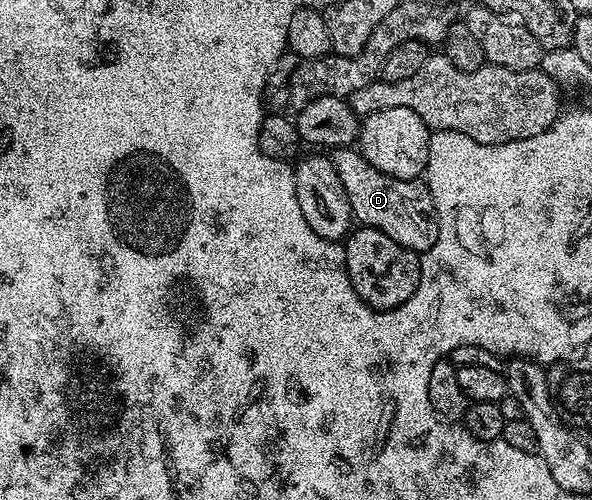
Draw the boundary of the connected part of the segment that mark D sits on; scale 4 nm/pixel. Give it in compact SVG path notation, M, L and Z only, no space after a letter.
M352 147L337 148L332 160L359 224L365 228L378 229L399 245L417 253L426 252L435 246L439 239L438 212L425 180L404 180L384 175Z

